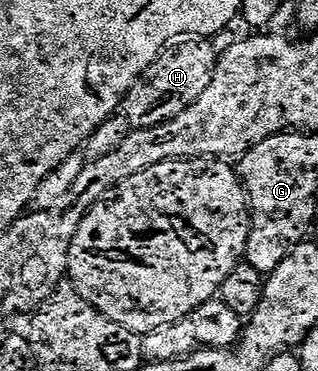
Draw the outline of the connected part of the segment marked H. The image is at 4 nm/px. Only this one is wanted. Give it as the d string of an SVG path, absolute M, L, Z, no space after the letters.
M181 39L159 54L124 99L123 116L133 124L134 129L155 127L175 119L175 115L187 111L187 107L191 107L191 103L195 103L199 95L211 87L219 60L219 49L213 44L209 39Z

